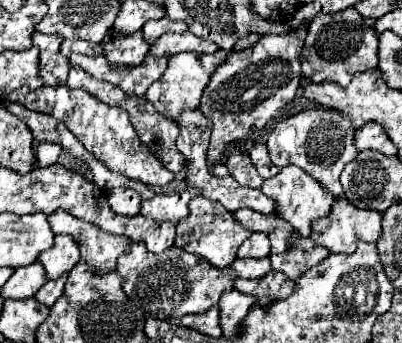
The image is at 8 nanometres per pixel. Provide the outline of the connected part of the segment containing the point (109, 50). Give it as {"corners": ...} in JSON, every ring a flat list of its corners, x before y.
{"corners":[[109,30,107,36,101,42,103,54,111,64,127,64,127,66,139,66,143,62,145,54,149,52,149,44,143,40,143,32,135,32,131,36,119,34,117,30]]}

